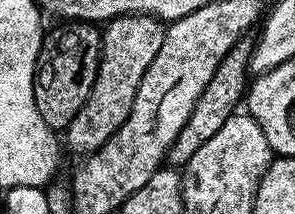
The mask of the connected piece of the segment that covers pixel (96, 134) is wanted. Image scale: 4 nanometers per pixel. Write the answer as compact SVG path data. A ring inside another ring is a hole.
M119 16L103 25L100 38L100 65L94 78L94 86L74 122L66 129L68 144L79 154L96 152L126 122L130 106L134 106L134 94L142 86L142 74L150 70L150 62L162 46L165 25L155 16Z

